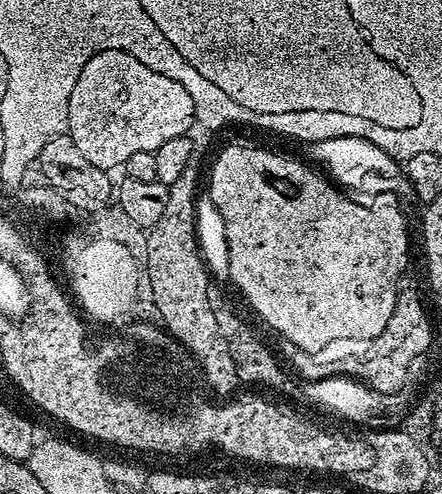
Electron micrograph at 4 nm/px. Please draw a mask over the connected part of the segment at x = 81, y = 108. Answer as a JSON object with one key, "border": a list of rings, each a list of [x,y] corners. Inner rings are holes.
{"border":[[[112,49],[99,51],[91,59],[87,59],[87,67],[79,71],[79,79],[75,79],[75,91],[71,91],[71,103],[67,107],[69,127],[67,135],[79,147],[79,152],[95,167],[106,171],[124,166],[132,154],[139,151],[153,153],[170,139],[186,136],[188,128],[195,120],[191,95],[175,79],[167,79],[167,75],[159,75],[159,71],[151,71],[151,67],[139,63],[135,55],[127,55],[127,51]]]}

